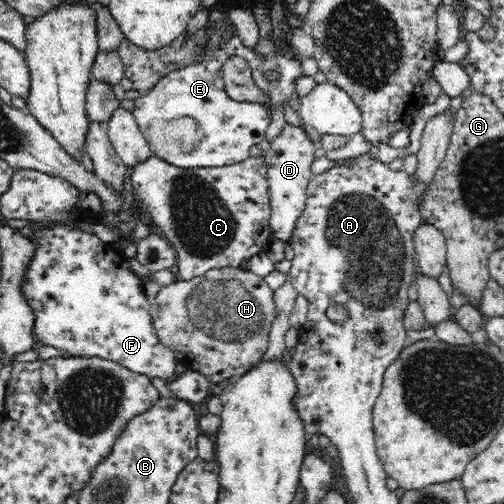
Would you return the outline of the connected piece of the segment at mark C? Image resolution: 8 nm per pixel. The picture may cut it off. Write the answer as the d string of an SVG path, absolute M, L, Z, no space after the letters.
M150 155L148 158L137 162L132 167L130 182L132 182L134 190L137 192L137 197L141 201L141 204L146 213L150 212L150 218L152 218L152 226L162 232L164 236L172 242L172 245L177 251L177 262L175 269L178 270L178 280L192 280L192 278L200 277L209 272L212 269L221 269L224 267L241 267L242 262L246 262L252 256L267 252L273 241L272 230L269 226L270 218L270 205L269 205L269 184L267 181L267 162L263 156L248 157L242 162L231 164L230 166L215 166L201 168L184 168L174 166L174 164L160 158L156 155Z

